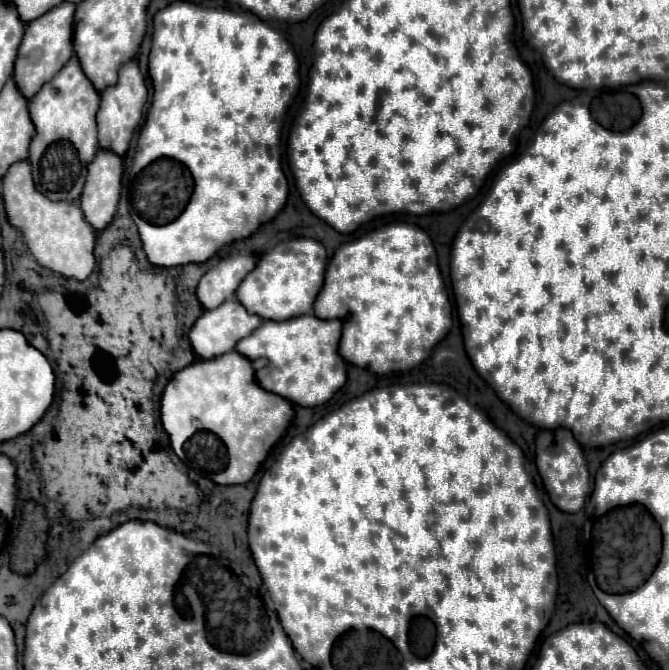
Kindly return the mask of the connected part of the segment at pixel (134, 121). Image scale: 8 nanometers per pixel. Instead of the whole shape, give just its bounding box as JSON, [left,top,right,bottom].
[97,60,147,156]

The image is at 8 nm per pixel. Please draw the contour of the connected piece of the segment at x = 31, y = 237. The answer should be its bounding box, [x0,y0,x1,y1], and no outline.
[1,160,95,280]

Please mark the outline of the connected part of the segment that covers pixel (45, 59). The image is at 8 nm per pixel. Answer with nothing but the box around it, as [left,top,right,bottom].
[13,2,75,100]

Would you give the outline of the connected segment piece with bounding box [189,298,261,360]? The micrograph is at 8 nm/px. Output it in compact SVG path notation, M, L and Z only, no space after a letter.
M231 298L229 302L223 302L217 310L205 310L199 320L193 324L191 332L189 332L189 342L193 352L201 358L201 360L211 360L217 358L221 354L227 354L235 348L235 344L249 336L257 326L261 324L261 318L255 314L249 314L235 298Z

